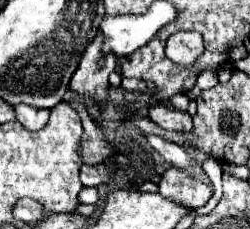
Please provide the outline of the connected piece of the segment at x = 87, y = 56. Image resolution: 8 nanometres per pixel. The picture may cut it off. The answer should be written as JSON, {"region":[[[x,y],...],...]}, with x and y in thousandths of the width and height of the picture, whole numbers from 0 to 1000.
{"region":[[[408,148],[376,166],[376,183],[328,236],[312,306],[280,349],[280,384],[336,410],[376,410],[392,437],[424,428],[432,393],[432,323],[464,297],[464,245],[408,227]]]}

